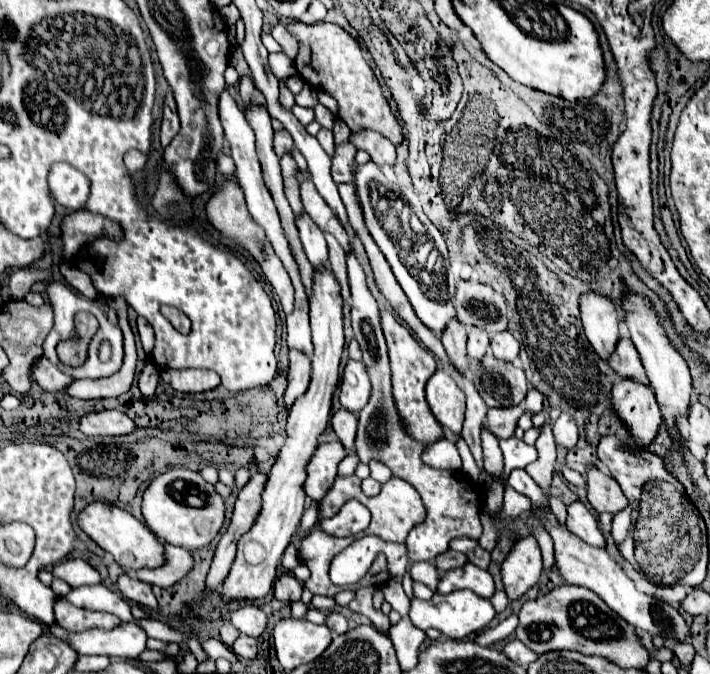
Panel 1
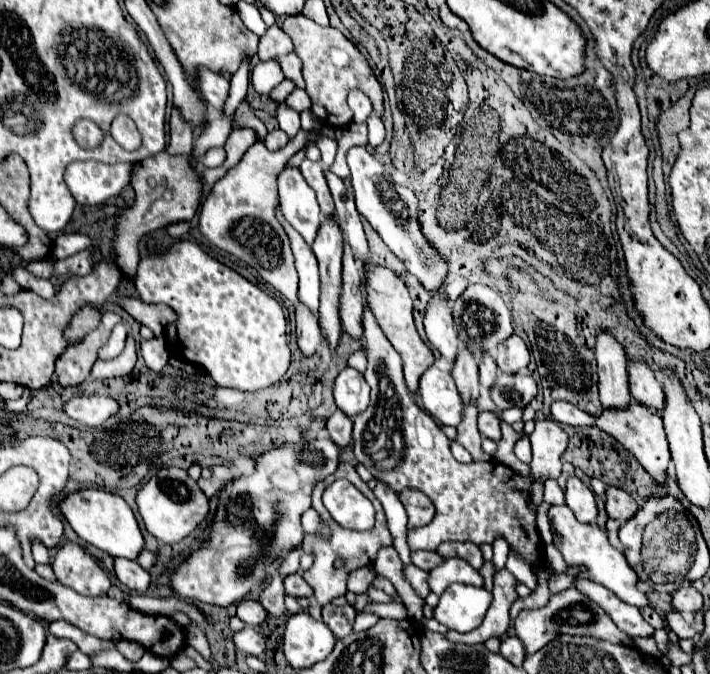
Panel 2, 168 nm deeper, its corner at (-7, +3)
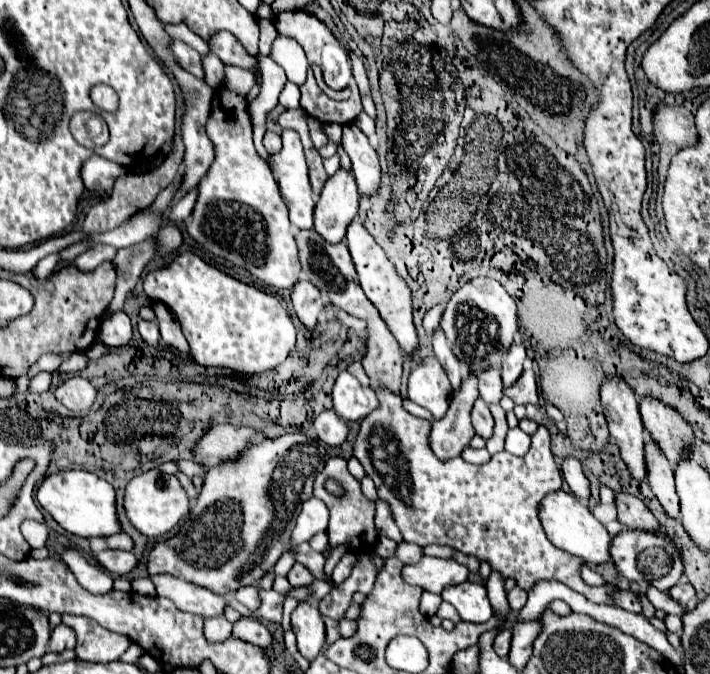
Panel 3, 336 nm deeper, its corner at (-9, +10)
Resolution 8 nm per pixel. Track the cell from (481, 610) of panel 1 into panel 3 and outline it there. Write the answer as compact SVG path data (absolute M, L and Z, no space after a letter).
M463 582L459 586L449 586L443 590L443 600L453 604L467 622L487 622L493 616L493 608L487 598L487 590L483 584Z

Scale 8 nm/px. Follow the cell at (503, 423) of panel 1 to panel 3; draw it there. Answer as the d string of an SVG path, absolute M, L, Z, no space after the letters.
M477 398L475 404L473 404L471 424L475 428L475 434L481 436L481 438L485 438L485 440L493 434L493 416L489 412L489 406L481 398Z

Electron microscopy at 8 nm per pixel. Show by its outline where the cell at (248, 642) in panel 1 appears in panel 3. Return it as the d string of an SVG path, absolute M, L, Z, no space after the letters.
M241 618L233 624L233 636L257 646L271 646L271 632L255 618Z

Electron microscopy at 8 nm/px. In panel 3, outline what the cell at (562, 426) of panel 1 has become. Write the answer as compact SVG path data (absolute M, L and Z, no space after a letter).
M379 390L377 398L379 398L381 406L377 410L373 410L367 418L363 418L353 454L365 468L367 476L373 478L379 498L389 504L393 520L395 520L397 528L401 530L401 536L405 542L417 544L421 548L427 544L451 546L467 556L475 556L479 562L489 562L491 570L499 572L503 576L503 580L513 578L517 582L517 586L523 588L525 592L541 580L559 580L559 582L567 584L571 590L583 594L591 602L613 604L613 600L609 598L611 586L609 584L605 584L601 588L587 586L579 574L579 564L583 564L583 562L579 558L555 548L543 534L543 526L537 518L539 502L541 502L543 494L559 490L561 482L563 482L561 472L559 472L559 468L553 460L551 448L549 448L551 436L545 426L539 426L539 430L531 436L531 448L525 456L497 452L483 466L469 464L463 458L451 458L449 462L439 462L427 442L431 424L427 420L411 416L401 406L403 398L397 394L391 394L389 390Z

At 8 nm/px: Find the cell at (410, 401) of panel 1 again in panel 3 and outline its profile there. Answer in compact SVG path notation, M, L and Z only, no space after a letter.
M357 218L347 228L345 242L349 246L349 252L351 252L351 258L353 258L357 274L359 274L359 282L361 282L361 288L363 288L365 296L379 310L379 314L387 322L391 334L397 338L401 350L405 350L405 352L415 350L417 348L417 332L415 332L413 316L411 316L411 290L409 290L409 286L397 274L393 262L385 256L381 246L373 240L373 236L363 228L363 224Z

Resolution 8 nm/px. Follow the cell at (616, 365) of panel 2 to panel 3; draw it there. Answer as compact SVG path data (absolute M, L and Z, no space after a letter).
M609 378L601 388L601 404L603 404L605 418L609 422L611 438L615 440L623 462L627 464L635 480L645 482L647 480L647 464L645 464L645 438L647 436L643 430L643 422L641 422L641 414L639 414L639 406L637 406L633 390L619 378Z

